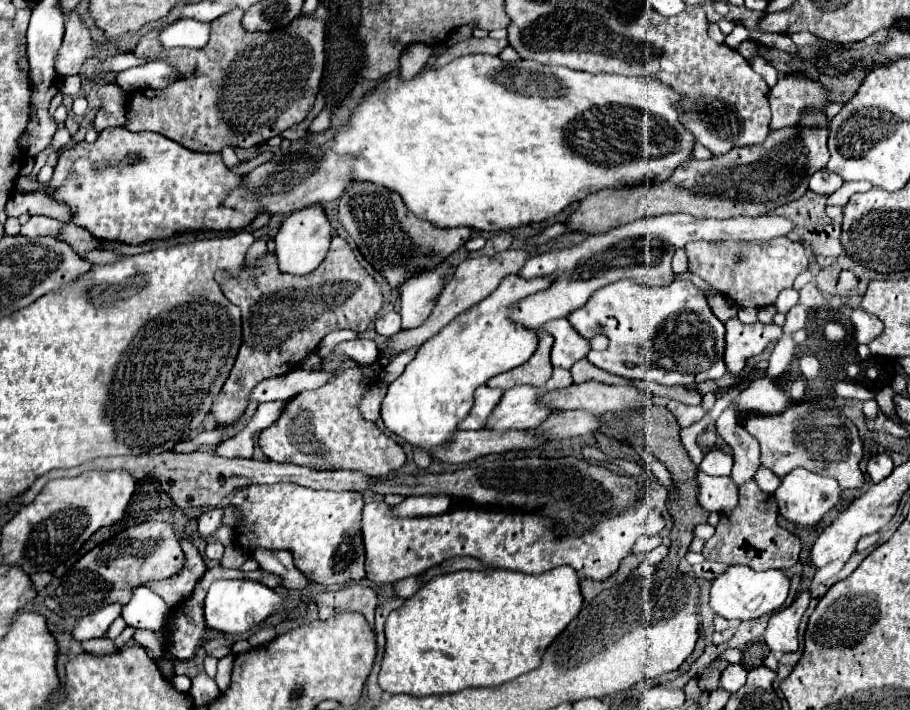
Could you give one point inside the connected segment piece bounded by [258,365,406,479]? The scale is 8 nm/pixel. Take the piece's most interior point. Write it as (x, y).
(323, 429)

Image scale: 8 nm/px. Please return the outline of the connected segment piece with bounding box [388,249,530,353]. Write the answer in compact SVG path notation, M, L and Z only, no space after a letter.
M506 249L502 253L496 253L492 257L476 257L476 259L466 259L464 263L460 263L454 271L454 277L450 279L450 283L442 289L438 301L436 301L436 307L432 311L432 315L416 329L408 329L408 331L400 331L396 333L396 337L390 341L388 349L394 349L394 351L404 351L404 349L410 349L412 345L422 345L424 341L428 341L430 337L434 337L442 327L446 327L456 315L464 313L466 309L470 309L472 305L480 303L482 299L486 299L502 281L504 275L510 275L510 273L518 273L520 271L520 265L524 265L524 261L528 259L530 255L522 249Z

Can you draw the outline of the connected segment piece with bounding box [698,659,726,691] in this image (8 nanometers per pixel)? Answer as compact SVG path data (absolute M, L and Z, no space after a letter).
M722 659L720 661L716 661L710 669L706 669L702 675L700 675L700 679L698 679L698 685L700 685L700 689L702 691L714 691L714 689L718 689L718 677L720 677L720 671L726 667L726 663L722 665Z

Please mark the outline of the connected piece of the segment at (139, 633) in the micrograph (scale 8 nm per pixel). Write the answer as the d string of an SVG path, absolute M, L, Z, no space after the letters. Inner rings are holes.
M136 629L136 631L134 631L134 641L136 641L138 645L142 645L142 647L146 647L146 649L154 651L154 659L164 657L164 649L160 647L160 643L156 641L156 637L154 637L154 633L152 633L152 631Z

